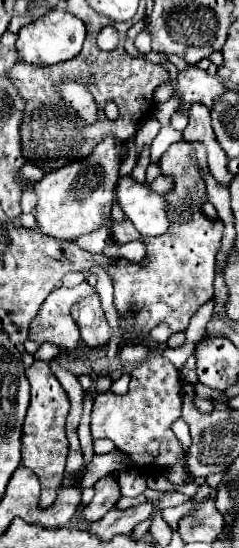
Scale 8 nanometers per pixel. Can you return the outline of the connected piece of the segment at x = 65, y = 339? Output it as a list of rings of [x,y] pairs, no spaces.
[[[81,283],[79,287],[67,289],[59,287],[51,291],[51,295],[41,305],[41,311],[35,315],[33,323],[29,325],[29,339],[35,341],[49,341],[59,345],[63,351],[71,351],[79,343],[77,323],[73,323],[71,307],[73,303],[81,301],[83,297],[95,293],[89,283]]]

